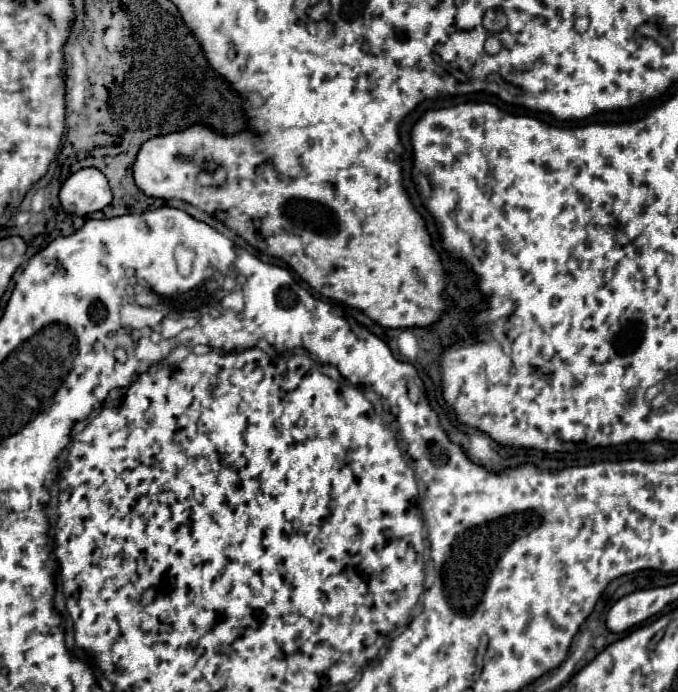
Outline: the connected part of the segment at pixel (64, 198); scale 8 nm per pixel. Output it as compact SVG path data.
M90 167L72 173L60 189L60 205L68 215L90 215L94 211L104 209L112 201L112 193L106 177Z

